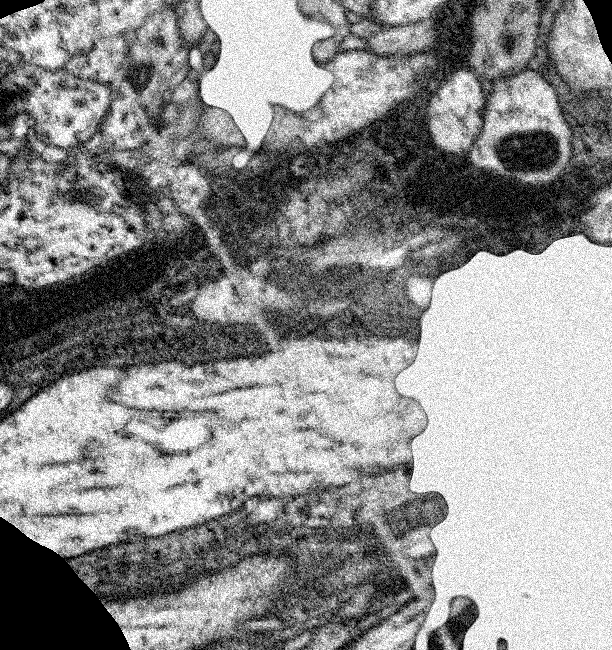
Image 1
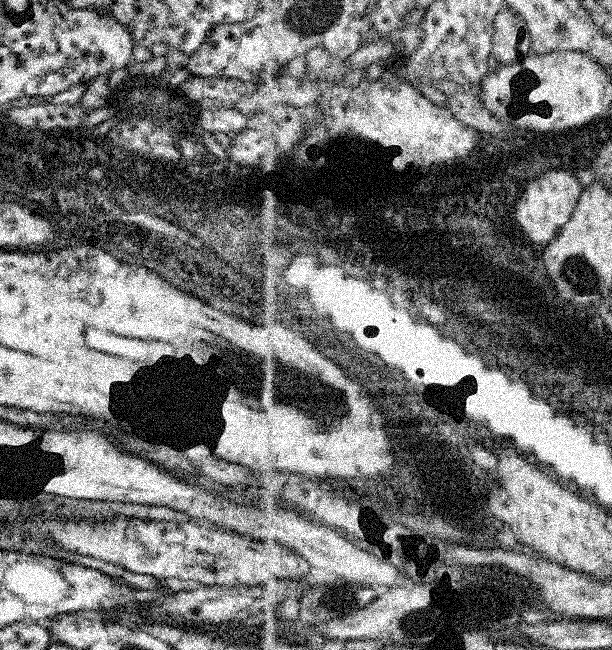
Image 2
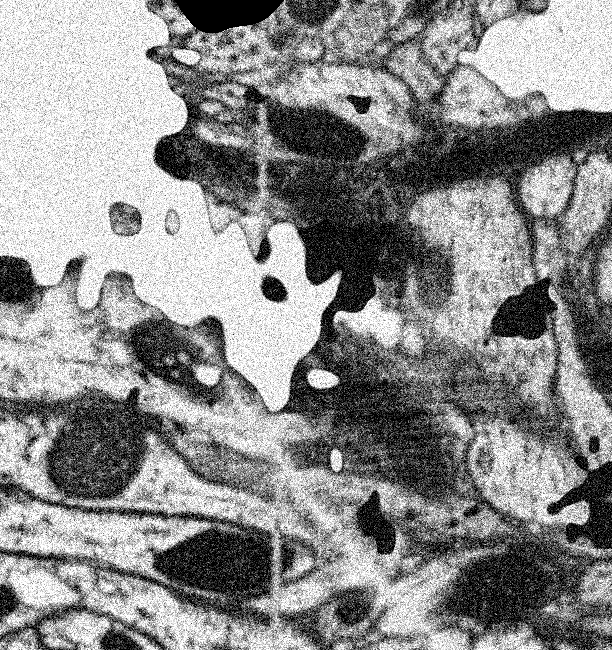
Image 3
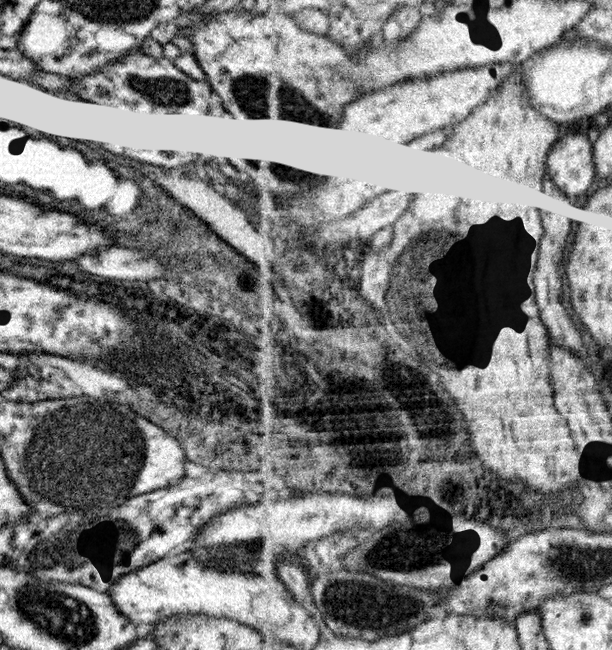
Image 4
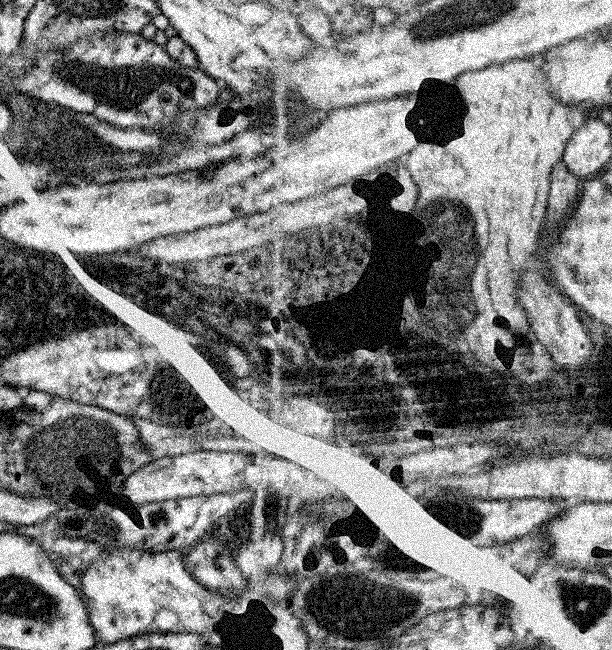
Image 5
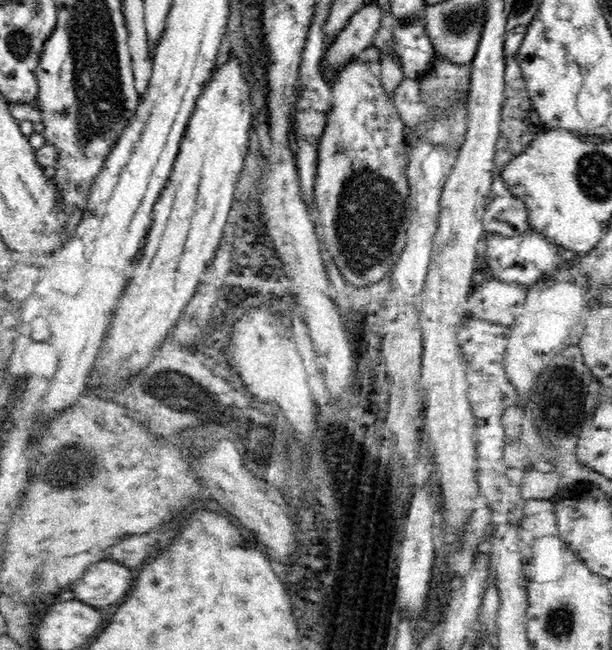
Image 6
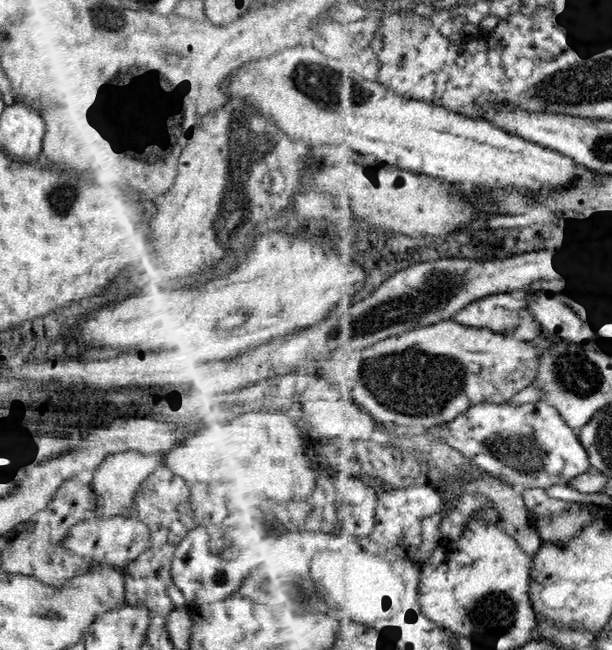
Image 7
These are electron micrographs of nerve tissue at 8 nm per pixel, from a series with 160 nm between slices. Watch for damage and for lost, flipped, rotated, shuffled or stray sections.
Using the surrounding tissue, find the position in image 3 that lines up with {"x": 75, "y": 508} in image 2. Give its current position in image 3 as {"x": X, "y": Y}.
{"x": 82, "y": 516}

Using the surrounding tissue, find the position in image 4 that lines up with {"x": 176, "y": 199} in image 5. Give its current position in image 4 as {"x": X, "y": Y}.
{"x": 167, "y": 221}

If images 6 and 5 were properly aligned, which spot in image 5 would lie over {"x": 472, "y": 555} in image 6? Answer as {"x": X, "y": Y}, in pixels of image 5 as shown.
{"x": 527, "y": 504}

